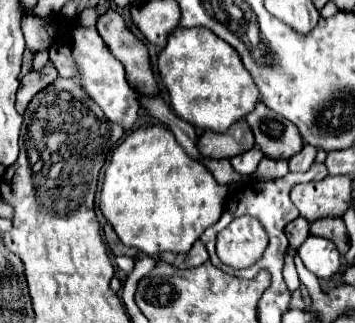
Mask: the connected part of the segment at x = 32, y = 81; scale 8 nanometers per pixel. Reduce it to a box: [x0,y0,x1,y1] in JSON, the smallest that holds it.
[17,65,57,113]

